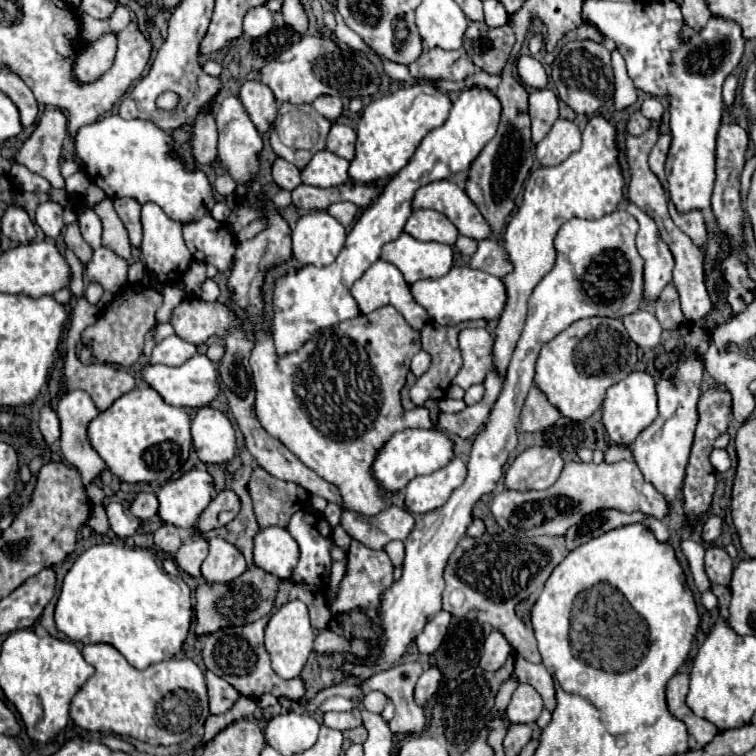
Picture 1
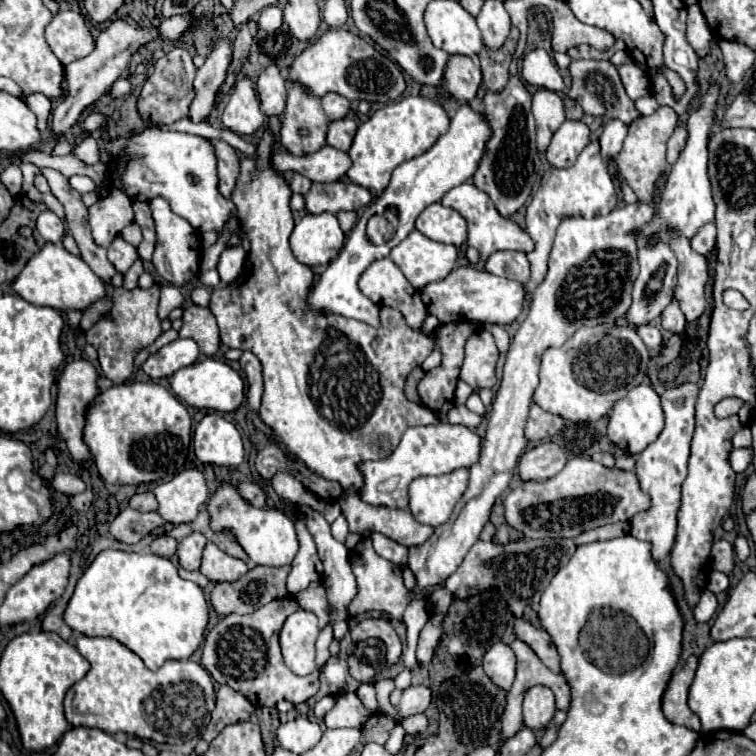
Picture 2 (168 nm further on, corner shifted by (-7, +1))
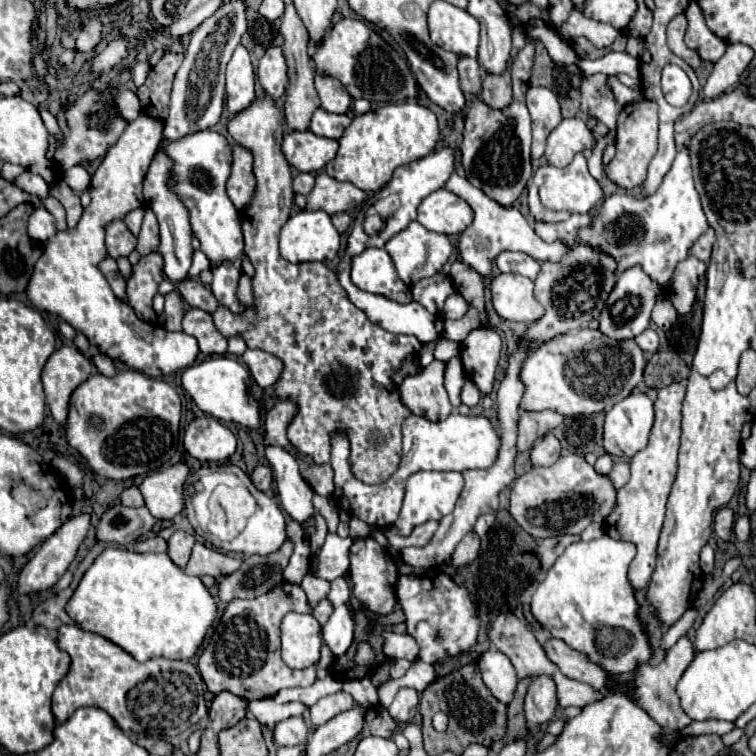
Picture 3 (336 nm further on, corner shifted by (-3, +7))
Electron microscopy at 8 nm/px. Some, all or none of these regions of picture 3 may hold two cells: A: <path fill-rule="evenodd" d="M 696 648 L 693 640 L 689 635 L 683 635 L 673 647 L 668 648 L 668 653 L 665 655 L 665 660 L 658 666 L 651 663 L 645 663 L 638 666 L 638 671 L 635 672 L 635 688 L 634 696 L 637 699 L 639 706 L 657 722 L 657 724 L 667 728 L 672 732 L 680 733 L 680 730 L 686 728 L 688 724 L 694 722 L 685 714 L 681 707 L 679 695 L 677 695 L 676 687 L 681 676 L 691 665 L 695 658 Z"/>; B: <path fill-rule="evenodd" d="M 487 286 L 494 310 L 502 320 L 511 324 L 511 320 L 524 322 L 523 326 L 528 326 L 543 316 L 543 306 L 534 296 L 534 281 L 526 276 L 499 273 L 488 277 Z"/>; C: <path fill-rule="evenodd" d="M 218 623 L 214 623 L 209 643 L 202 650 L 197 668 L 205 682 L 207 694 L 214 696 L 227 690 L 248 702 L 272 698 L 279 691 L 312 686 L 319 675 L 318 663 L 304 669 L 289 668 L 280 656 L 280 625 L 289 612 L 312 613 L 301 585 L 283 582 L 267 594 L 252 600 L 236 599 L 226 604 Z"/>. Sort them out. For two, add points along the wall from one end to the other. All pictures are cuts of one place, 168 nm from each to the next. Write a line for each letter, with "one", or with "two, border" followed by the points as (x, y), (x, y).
A: one
B: one
C: one

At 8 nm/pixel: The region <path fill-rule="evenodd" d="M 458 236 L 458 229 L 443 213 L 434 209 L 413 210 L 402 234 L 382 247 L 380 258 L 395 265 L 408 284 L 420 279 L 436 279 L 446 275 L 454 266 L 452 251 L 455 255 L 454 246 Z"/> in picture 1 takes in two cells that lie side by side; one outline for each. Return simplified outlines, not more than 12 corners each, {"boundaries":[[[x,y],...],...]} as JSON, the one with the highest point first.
{"boundaries":[[[434,209],[413,210],[403,232],[453,247],[458,229]],[[402,232],[380,258],[406,282],[436,279],[455,264],[451,245]]]}

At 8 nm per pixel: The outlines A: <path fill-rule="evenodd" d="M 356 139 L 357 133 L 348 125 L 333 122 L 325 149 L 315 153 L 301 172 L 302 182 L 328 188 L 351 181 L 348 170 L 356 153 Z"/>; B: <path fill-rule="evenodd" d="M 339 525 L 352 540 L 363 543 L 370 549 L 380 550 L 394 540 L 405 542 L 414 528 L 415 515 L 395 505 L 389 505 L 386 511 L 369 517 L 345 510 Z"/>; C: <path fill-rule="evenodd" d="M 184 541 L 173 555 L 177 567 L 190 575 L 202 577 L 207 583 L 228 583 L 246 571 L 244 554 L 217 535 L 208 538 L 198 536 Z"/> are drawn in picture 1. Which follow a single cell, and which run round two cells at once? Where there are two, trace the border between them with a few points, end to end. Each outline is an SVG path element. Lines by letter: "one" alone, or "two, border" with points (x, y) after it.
A: two, border (325, 148), (342, 156), (349, 162)
B: one
C: two, border (208, 540), (207, 555), (200, 565), (201, 576)

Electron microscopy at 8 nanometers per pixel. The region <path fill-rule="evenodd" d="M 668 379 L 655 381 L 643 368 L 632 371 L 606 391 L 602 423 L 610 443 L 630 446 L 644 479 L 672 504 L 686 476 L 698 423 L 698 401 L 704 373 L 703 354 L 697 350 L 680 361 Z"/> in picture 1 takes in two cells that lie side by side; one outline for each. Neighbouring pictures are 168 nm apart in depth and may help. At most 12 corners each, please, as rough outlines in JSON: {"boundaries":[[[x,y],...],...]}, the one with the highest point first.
{"boundaries":[[[697,350],[656,385],[630,446],[672,504],[686,476],[704,373]],[[638,368],[607,389],[610,443],[632,445],[659,412],[657,382]]]}

